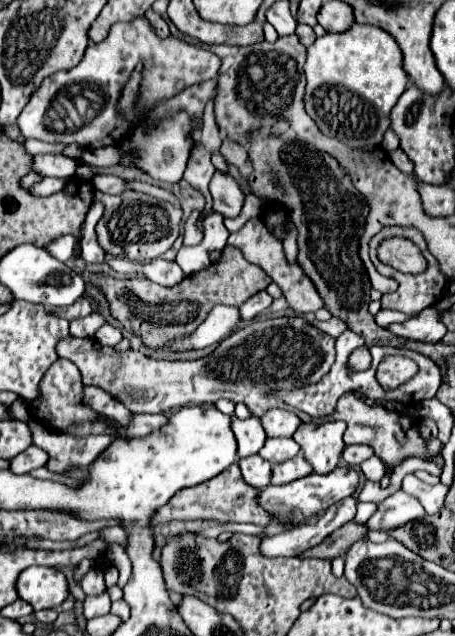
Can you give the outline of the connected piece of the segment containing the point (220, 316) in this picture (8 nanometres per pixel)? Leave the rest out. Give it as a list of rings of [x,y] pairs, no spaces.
[[[219,304],[217,308],[213,308],[213,312],[209,312],[205,322],[189,338],[169,342],[167,348],[183,352],[183,350],[197,350],[197,348],[207,348],[211,344],[219,344],[233,330],[237,330],[241,326],[241,322],[243,320],[241,320],[237,306]]]

